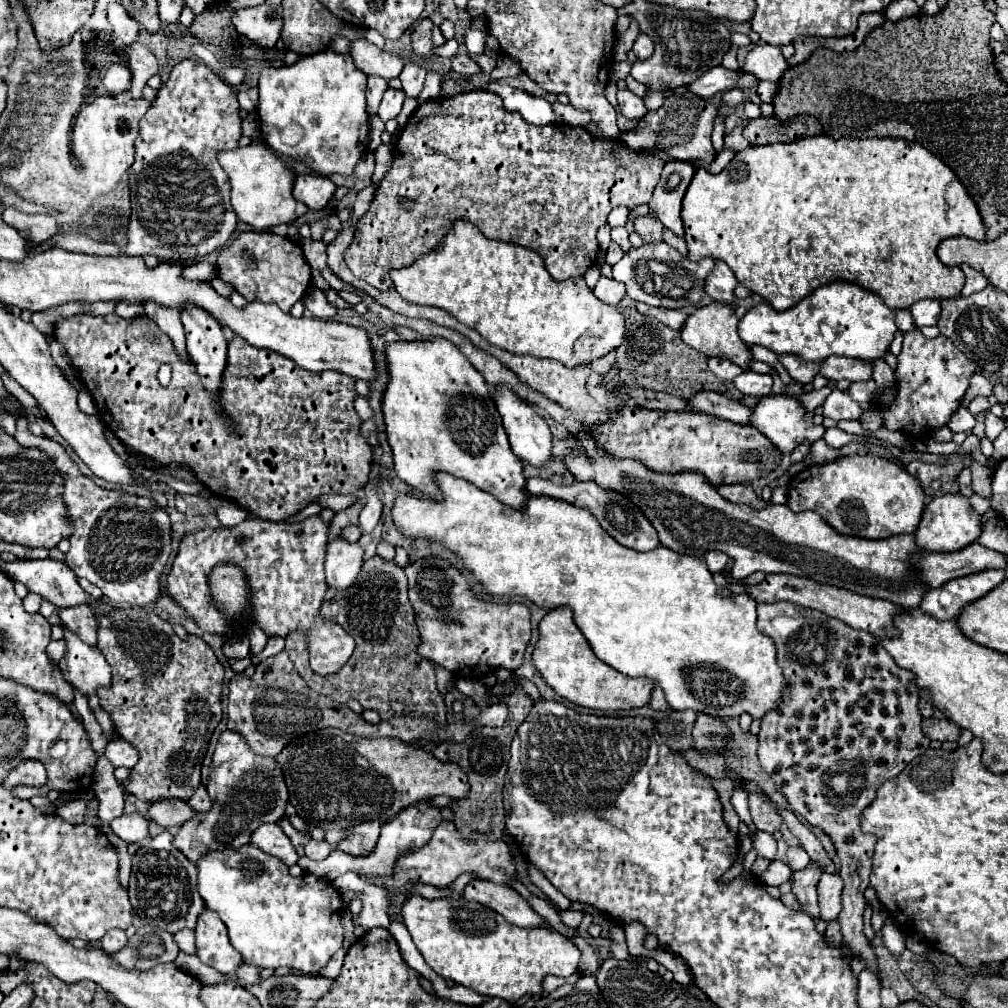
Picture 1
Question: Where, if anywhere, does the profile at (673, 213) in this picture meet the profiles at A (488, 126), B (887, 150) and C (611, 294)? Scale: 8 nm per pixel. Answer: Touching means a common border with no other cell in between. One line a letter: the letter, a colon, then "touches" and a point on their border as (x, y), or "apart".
A: touches (657, 182)
B: touches (682, 202)
C: apart

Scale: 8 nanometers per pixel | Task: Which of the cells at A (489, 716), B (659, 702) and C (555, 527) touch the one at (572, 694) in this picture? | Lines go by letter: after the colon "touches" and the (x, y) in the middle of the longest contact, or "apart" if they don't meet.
A: apart
B: touches (650, 693)
C: touches (593, 651)

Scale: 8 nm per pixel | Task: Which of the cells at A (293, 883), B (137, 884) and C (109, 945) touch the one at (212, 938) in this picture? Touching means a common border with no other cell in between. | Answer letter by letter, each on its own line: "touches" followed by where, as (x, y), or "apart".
A: touches (226, 931)
B: touches (197, 917)
C: apart

